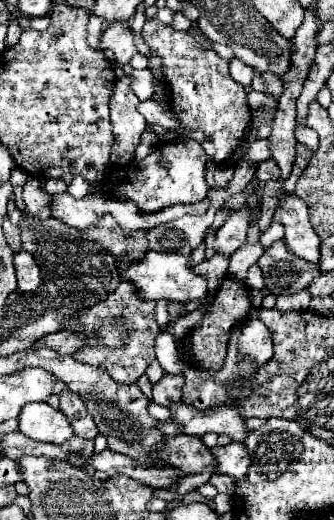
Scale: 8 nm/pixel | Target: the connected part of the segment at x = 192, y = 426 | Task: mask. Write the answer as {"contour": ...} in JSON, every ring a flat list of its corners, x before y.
{"contour":[[182,401,170,405,174,423,180,425,182,433,202,437,206,433,226,433,234,441,244,441,250,435,246,427,246,417,242,417,234,407,216,407,208,411,198,411]]}

